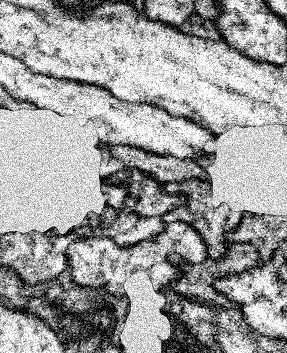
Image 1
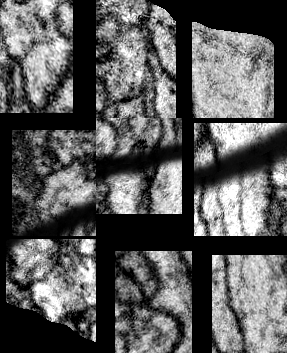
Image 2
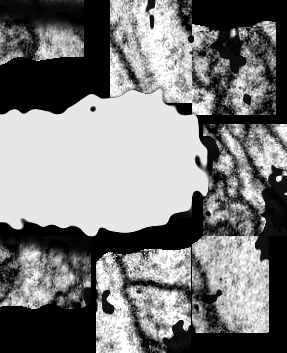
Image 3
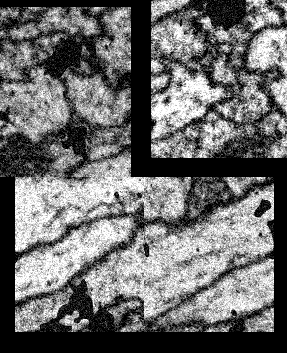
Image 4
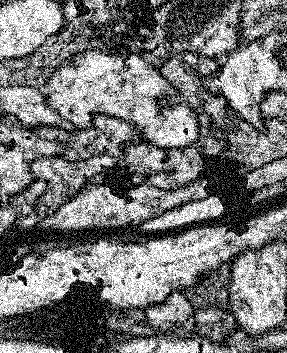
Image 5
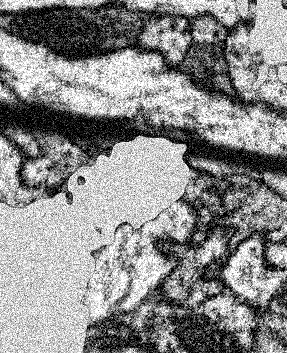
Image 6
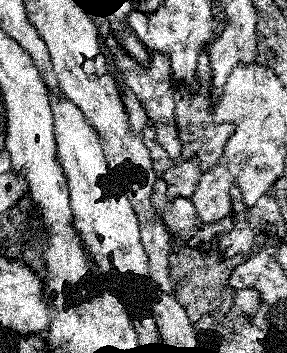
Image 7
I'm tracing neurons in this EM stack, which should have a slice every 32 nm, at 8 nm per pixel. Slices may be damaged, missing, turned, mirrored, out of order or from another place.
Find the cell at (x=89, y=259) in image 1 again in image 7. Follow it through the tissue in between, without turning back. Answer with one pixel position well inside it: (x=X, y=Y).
(x=267, y=118)

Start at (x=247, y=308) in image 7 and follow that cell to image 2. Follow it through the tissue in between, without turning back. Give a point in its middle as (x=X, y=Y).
(x=68, y=15)

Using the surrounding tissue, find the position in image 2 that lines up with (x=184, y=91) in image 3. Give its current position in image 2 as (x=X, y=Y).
(x=236, y=211)

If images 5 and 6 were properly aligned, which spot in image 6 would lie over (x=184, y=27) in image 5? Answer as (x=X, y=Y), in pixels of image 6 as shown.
(x=191, y=326)

